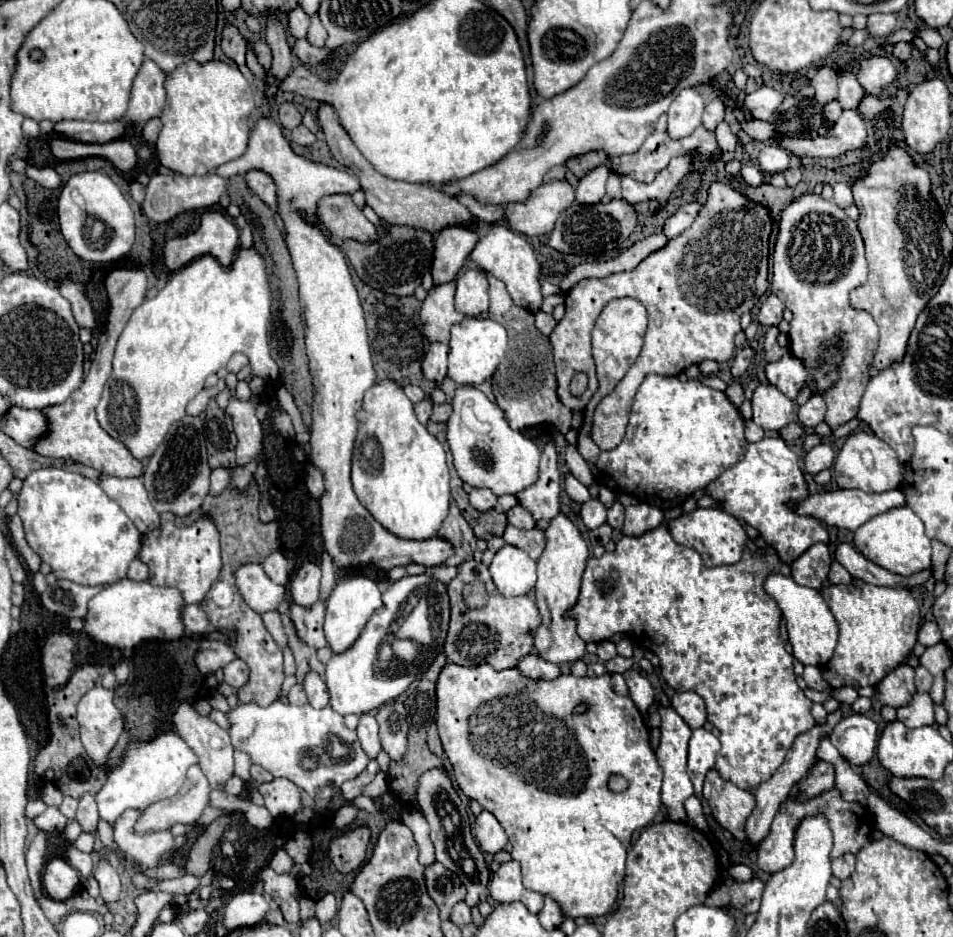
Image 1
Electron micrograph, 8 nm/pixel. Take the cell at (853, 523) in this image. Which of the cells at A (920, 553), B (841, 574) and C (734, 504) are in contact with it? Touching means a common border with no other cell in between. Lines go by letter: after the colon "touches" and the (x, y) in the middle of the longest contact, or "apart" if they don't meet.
A: touches (877, 515)
B: apart
C: touches (808, 514)

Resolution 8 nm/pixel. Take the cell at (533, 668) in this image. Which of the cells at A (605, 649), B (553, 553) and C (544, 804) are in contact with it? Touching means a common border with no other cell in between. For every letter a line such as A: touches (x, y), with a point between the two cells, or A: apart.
A: apart
B: touches (546, 659)
C: touches (535, 679)

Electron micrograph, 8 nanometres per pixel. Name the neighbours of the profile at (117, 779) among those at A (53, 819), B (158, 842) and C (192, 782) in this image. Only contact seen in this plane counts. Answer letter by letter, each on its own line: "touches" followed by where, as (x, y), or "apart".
A: apart
B: touches (124, 812)
C: touches (175, 793)

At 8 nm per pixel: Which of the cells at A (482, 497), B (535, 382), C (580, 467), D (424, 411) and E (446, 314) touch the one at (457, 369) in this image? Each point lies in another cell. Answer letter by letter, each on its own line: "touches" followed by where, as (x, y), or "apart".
A: apart
B: touches (507, 338)
C: apart
D: apart
E: touches (451, 327)

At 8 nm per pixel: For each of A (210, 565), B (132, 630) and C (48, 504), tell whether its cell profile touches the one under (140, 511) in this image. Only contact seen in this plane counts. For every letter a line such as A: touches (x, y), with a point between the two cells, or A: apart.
A: touches (155, 529)
B: apart
C: touches (120, 507)

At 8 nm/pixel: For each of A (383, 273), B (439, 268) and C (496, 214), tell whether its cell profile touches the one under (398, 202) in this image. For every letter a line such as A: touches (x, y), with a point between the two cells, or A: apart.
A: touches (411, 227)
B: touches (455, 225)
C: touches (465, 206)

